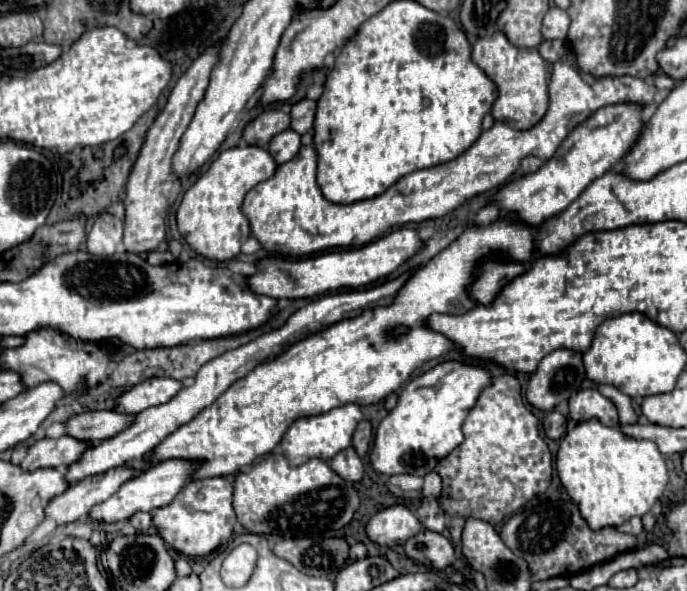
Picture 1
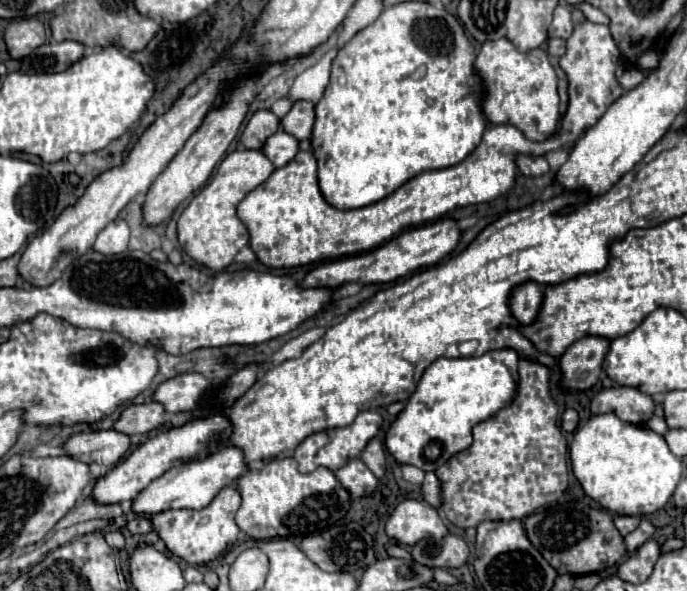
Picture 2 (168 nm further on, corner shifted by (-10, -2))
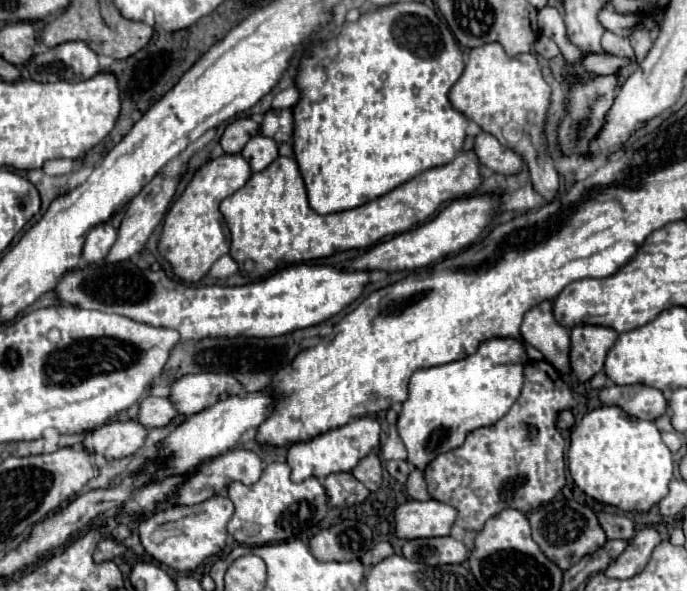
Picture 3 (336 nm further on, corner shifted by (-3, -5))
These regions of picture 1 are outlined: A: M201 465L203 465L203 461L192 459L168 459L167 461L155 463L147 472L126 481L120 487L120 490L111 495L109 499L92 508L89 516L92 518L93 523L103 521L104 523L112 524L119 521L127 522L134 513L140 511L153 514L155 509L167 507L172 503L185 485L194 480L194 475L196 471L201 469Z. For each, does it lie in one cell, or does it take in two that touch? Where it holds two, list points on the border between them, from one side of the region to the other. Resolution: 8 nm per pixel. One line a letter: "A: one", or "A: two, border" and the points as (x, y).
A: one

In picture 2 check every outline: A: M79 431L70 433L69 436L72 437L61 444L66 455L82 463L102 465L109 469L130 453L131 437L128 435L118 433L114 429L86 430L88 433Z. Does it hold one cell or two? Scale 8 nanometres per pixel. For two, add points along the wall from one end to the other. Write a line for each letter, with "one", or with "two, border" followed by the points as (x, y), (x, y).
A: one

